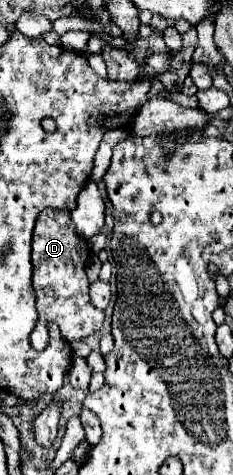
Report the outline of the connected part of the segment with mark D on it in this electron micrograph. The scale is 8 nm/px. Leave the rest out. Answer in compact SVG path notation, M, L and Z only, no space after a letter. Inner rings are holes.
M45 209L33 231L33 287L37 293L39 323L31 333L31 345L43 349L47 345L47 323L55 321L65 341L77 341L93 335L103 325L103 311L89 301L89 281L85 267L89 261L87 241L75 233L71 213L61 209Z

